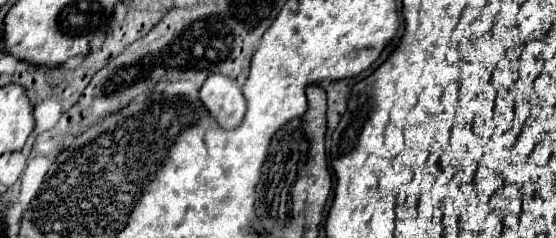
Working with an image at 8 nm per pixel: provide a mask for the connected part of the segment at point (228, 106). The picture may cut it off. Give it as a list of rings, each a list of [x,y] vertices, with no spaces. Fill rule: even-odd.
[[[211,74],[199,90],[199,100],[223,130],[233,130],[243,122],[245,98],[235,80]]]

